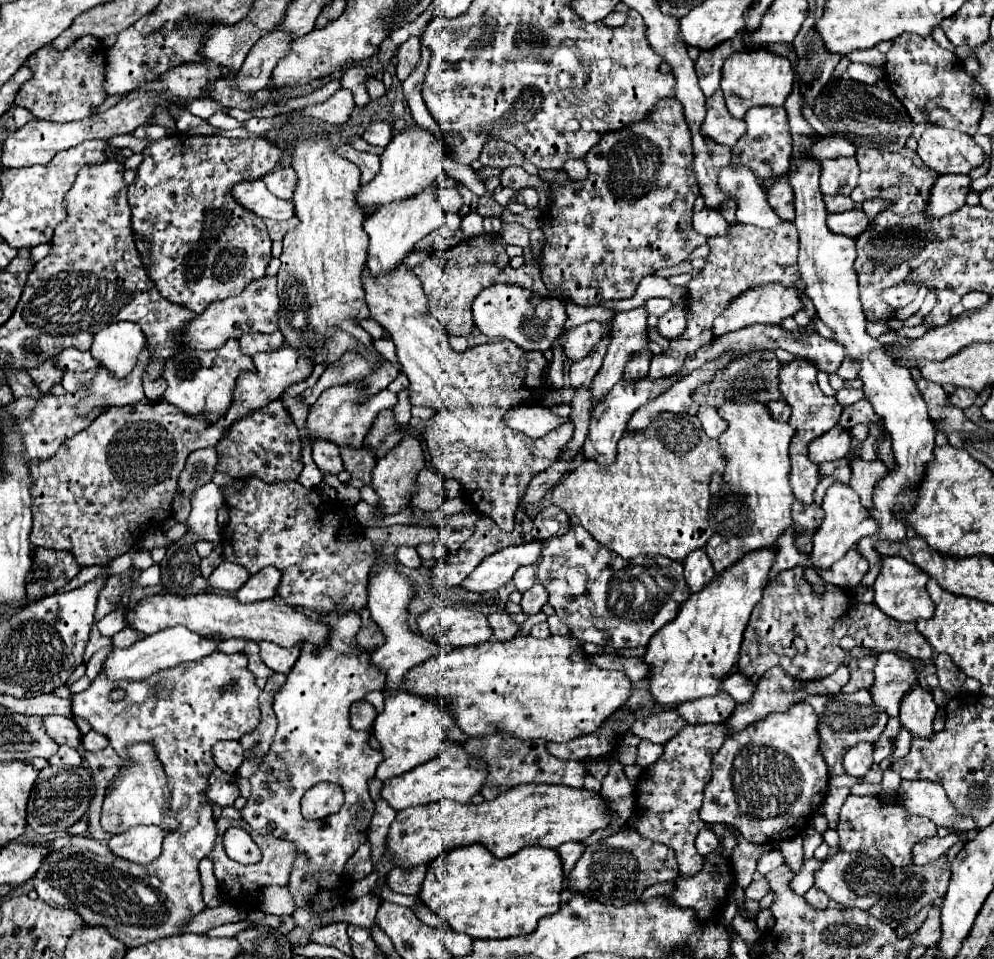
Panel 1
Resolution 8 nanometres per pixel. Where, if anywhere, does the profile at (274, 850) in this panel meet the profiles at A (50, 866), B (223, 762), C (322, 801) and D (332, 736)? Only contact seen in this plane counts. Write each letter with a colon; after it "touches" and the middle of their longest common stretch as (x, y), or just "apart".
A: touches (215, 839)
B: apart
C: apart
D: touches (287, 840)

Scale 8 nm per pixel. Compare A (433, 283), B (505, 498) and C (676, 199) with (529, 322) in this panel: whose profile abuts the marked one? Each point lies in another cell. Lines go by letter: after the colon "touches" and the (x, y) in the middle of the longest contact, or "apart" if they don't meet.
A: touches (501, 283)
B: touches (516, 344)
C: touches (558, 297)

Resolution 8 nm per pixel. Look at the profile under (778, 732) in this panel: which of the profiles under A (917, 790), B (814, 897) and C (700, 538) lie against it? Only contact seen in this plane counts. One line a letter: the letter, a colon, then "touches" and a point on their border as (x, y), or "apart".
A: apart
B: apart
C: apart

